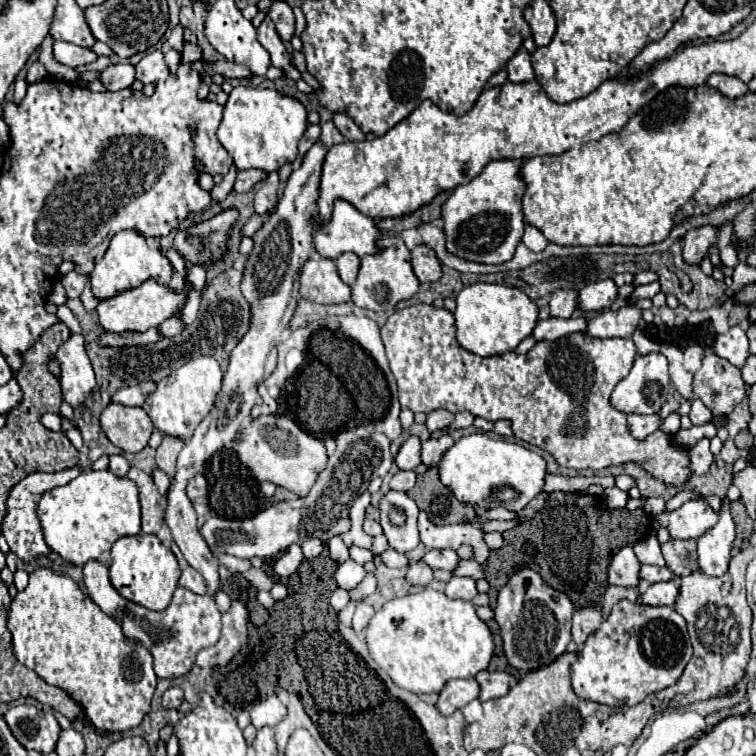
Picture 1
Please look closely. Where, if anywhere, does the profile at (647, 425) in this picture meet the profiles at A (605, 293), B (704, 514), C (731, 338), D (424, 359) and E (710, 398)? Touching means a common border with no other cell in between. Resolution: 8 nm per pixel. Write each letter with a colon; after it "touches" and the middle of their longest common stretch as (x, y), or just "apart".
A: apart
B: apart
C: apart
D: touches (633, 436)
E: apart

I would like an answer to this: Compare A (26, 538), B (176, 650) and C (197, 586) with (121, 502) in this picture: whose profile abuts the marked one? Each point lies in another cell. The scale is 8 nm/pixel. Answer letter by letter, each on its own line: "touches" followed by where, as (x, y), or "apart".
A: touches (39, 501)
B: touches (96, 560)
C: apart

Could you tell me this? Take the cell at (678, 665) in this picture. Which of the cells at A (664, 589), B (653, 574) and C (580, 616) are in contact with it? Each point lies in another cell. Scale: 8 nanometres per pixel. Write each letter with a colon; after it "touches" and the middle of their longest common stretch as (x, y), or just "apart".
A: touches (654, 606)
B: apart
C: touches (592, 632)

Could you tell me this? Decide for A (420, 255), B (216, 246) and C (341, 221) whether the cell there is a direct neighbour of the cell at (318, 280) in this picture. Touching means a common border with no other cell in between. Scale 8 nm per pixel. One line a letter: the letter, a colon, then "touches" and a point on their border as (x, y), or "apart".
A: apart
B: apart
C: touches (325, 256)

